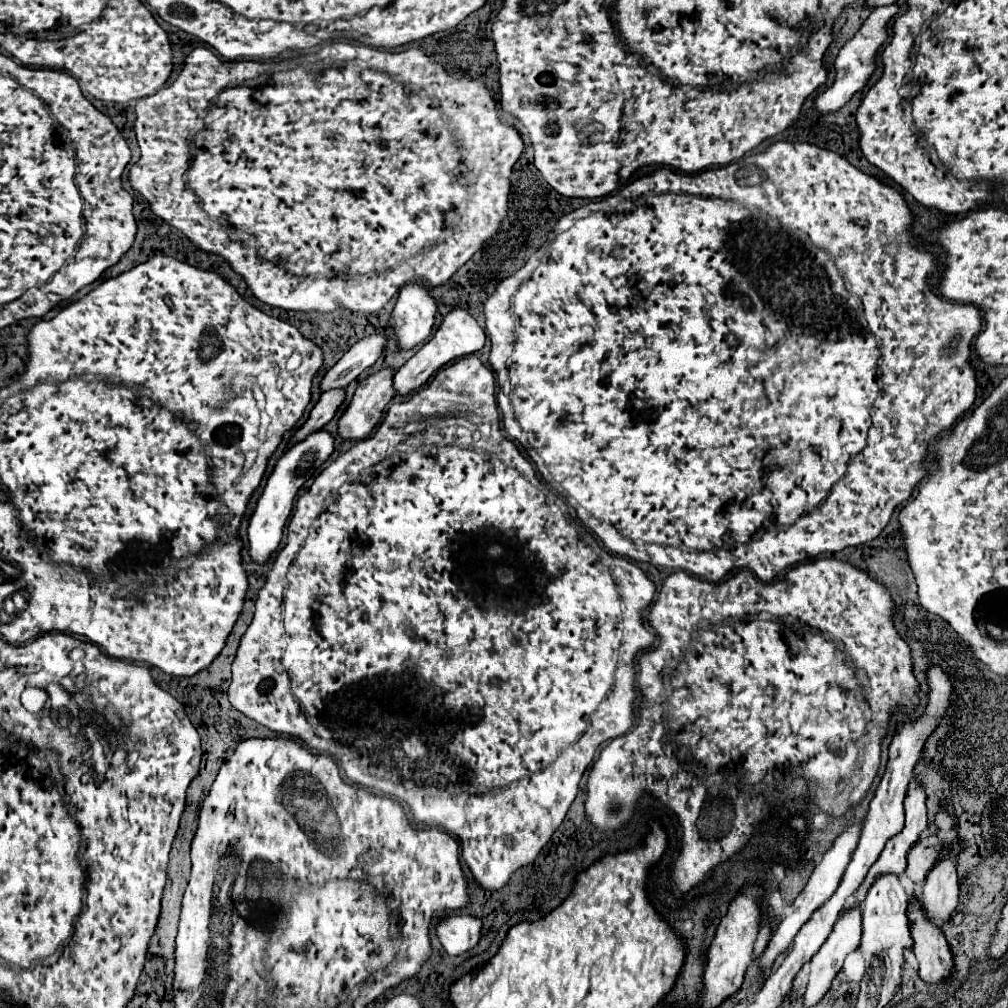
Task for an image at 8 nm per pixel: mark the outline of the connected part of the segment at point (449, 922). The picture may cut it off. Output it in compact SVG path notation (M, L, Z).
M447 915L437 923L435 933L449 955L459 955L477 945L481 937L481 919L473 915Z

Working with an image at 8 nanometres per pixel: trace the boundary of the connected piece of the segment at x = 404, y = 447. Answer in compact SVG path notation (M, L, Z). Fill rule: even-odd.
M467 355L456 361L455 365L439 370L425 387L409 395L405 401L391 403L391 407L387 409L387 415L397 415L401 419L401 411L391 411L391 409L395 405L403 405L405 423L401 419L401 423L393 421L389 425L387 423L379 425L379 429L375 429L373 435L357 441L347 453L337 457L337 461L333 461L325 471L321 471L315 477L309 491L297 501L297 507L287 527L287 543L277 553L273 569L267 575L267 583L259 591L257 611L239 643L239 649L231 667L233 681L229 685L229 701L237 711L269 727L275 733L299 739L303 745L313 747L313 753L329 755L335 763L338 763L339 777L345 783L356 784L371 795L389 797L397 801L405 816L413 821L411 823L417 831L437 827L441 831L459 837L461 849L463 849L461 857L469 865L479 887L487 891L499 891L501 887L505 887L509 877L519 867L531 863L539 855L539 851L551 839L555 829L561 825L567 809L577 796L579 781L585 769L591 765L597 745L613 737L619 737L631 729L635 721L635 699L637 699L635 657L657 641L657 635L645 627L645 619L643 619L645 607L649 607L653 601L655 583L637 565L629 563L627 559L613 557L613 559L603 559L605 563L601 563L601 557L593 551L593 547L587 541L583 541L579 529L573 527L567 521L561 507L549 499L557 498L557 496L551 490L549 491L545 484L539 482L531 463L524 458L515 443L500 432L500 413L495 390L494 372L487 369L479 357ZM419 427L433 431L435 441L441 435L439 431L445 431L445 429L449 435L455 435L455 431L461 431L461 429L489 435L493 427L493 435L479 437L479 441L471 441L471 443L469 441L437 441L447 445L431 443L433 439L427 435L423 437L405 435L405 431L415 433ZM345 717L359 717L359 725L345 727Z

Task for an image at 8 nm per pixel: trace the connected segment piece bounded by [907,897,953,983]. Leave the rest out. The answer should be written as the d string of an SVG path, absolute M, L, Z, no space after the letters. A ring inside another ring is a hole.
M911 897L907 907L911 923L913 953L919 961L919 977L927 983L937 983L953 971L953 955L945 941L945 935L939 927L933 927L921 911L921 901Z

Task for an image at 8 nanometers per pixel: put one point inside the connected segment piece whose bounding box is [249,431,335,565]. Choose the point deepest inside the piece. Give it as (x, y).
(266, 528)

